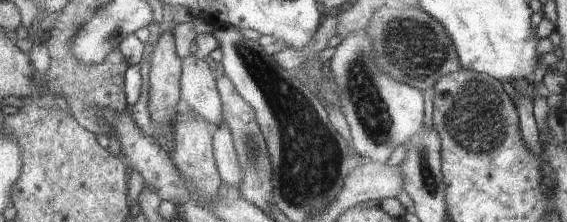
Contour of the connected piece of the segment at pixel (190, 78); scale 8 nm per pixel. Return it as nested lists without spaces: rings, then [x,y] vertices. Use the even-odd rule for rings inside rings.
[[[192,53],[182,59],[182,97],[198,118],[208,122],[212,129],[222,124],[223,101],[219,97],[218,82],[212,76],[210,60],[194,58]]]

